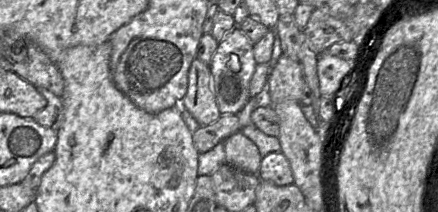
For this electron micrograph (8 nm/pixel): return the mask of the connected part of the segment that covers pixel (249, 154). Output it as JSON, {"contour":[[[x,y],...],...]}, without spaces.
{"contour":[[[241,131],[224,140],[226,163],[245,173],[258,174],[262,156],[257,145]]]}

